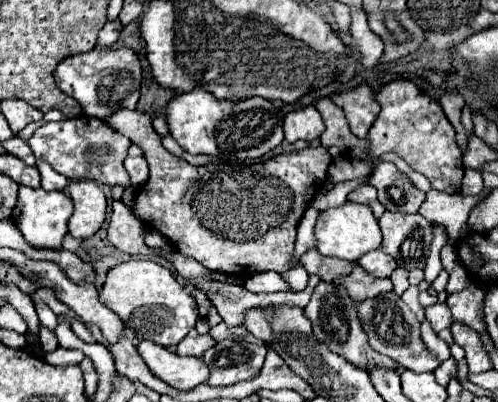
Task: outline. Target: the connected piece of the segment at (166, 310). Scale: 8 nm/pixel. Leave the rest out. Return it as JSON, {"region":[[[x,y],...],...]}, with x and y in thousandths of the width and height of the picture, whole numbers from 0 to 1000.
{"region":[[[257,649],[225,664],[201,719],[201,754],[241,784],[249,808],[277,843],[309,848],[329,863],[357,858],[394,803],[394,749],[353,689],[309,649]]]}

